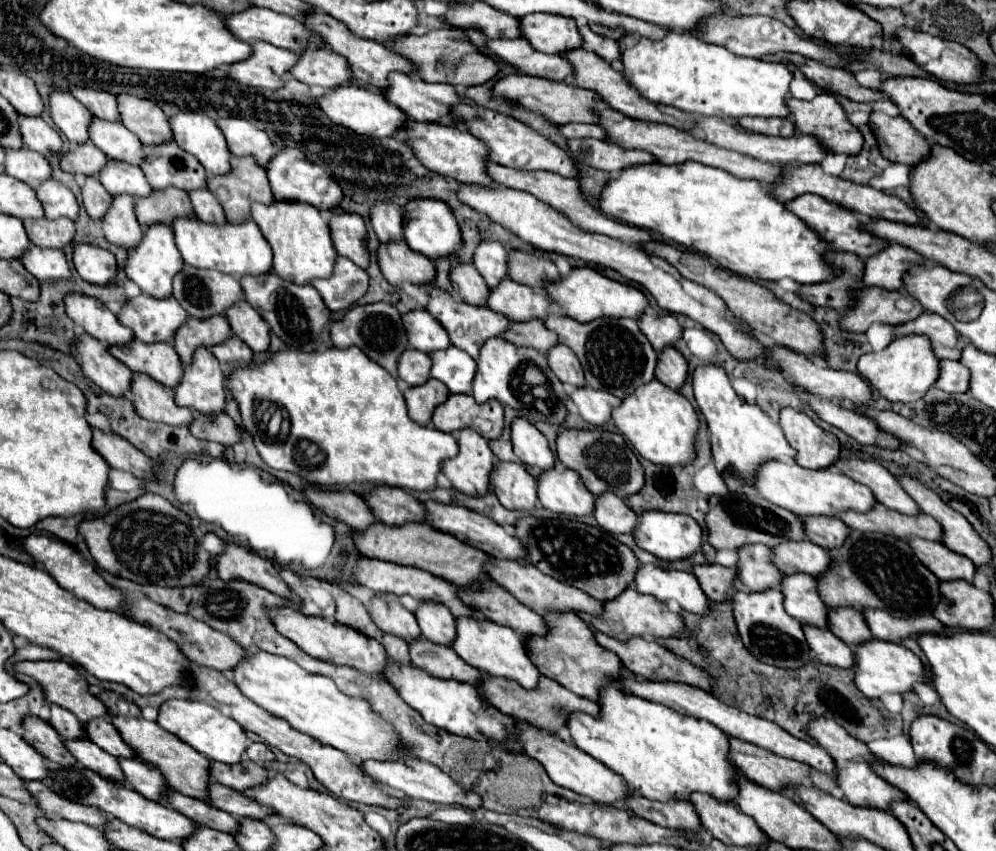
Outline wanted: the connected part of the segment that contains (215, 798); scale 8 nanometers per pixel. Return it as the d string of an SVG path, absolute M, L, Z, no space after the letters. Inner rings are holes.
M210 782L208 784L208 800L206 804L220 808L228 814L232 814L234 818L242 818L242 816L252 816L262 820L264 816L272 814L272 810L268 810L266 806L260 806L258 802L252 802L252 798L244 798L244 794L222 786L218 782Z

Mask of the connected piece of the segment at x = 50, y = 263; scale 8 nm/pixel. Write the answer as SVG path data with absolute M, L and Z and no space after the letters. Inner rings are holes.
M30 246L22 264L40 282L68 280L72 274L62 250L40 250L40 246Z

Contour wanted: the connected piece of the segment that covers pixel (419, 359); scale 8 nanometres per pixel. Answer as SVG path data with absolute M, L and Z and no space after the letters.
M406 350L398 362L398 374L410 386L420 386L430 378L432 358L420 350Z

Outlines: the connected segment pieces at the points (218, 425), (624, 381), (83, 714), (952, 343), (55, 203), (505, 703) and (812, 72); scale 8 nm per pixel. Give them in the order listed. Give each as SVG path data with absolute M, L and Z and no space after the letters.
M196 414L190 432L198 440L218 442L222 446L236 446L242 442L242 430L228 414L220 414L216 422L208 422L208 418L200 418L200 414Z
M547 310L544 323L558 334L560 344L566 344L578 356L584 368L586 382L594 390L604 390L624 400L638 386L648 384L656 378L656 352L638 328L638 322L632 318L598 318L582 324L578 320L555 315Z
M26 660L26 662L16 662L14 670L22 672L26 676L32 676L42 686L46 702L58 704L58 706L70 710L72 714L76 714L76 718L80 722L88 722L92 716L98 718L98 716L106 714L106 706L88 690L88 682L78 674L78 670L72 664L68 664L64 660L52 660L52 662L28 662Z
M924 312L916 320L894 326L894 334L896 336L906 336L906 334L926 336L932 344L936 358L940 358L940 360L942 358L958 360L960 350L964 348L964 342L960 338L960 334L956 334L956 330L952 328L952 324L932 312Z
M48 180L44 182L38 190L36 190L42 206L44 206L44 214L50 220L58 220L58 218L70 218L72 222L78 220L78 202L74 198L74 194L60 184L58 180Z
M484 676L482 684L478 686L480 694L484 698L488 698L488 702L492 702L492 706L496 706L498 710L502 710L504 714L512 714L518 722L528 722L532 726L550 730L550 732L560 732L566 722L568 716L572 712L586 712L590 716L598 716L600 714L600 704L592 702L588 698L576 696L574 692L570 692L568 688L564 688L562 684L558 684L552 678L542 676L536 690L524 690L522 686L516 686L516 682L508 682L506 678L492 678L492 676Z
M802 58L798 62L798 68L802 70L802 74L808 80L812 80L816 86L824 88L826 92L842 94L842 96L856 100L856 102L870 102L870 100L884 100L886 98L882 92L860 86L854 80L854 76L844 68L838 68L838 66L830 68L830 66L824 66L812 58Z

